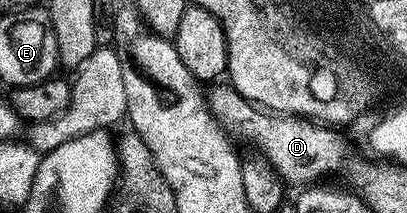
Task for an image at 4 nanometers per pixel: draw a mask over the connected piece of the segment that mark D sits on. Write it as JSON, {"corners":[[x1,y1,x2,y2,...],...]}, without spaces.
{"corners":[[225,84,225,86,221,86,217,89,215,89,212,94,210,92,209,94,209,103,210,103,210,109,213,112,213,117,217,119,217,121,220,123,221,127,227,134,229,134,230,137,233,137,234,139,237,138,246,138,246,140,257,146,260,150,260,155,265,158,266,162,270,166,273,167,274,170,276,170,277,174,279,177,281,177,282,180,284,180,286,183,292,184,292,182,309,182,305,184,313,184,316,182,313,182,316,180,316,178,321,178,324,176,325,173,328,172,328,170,339,170,341,169,346,160,347,160,347,142,346,140,339,134,336,129,329,130,327,128,323,128,321,126,317,126,313,124,311,121,312,119,303,117,303,116,298,116,298,115,275,115,271,112,264,112,262,109,259,109,258,107,253,106,252,103,246,101,244,97,240,93,238,93,237,90,234,90,233,87,230,85]]}

